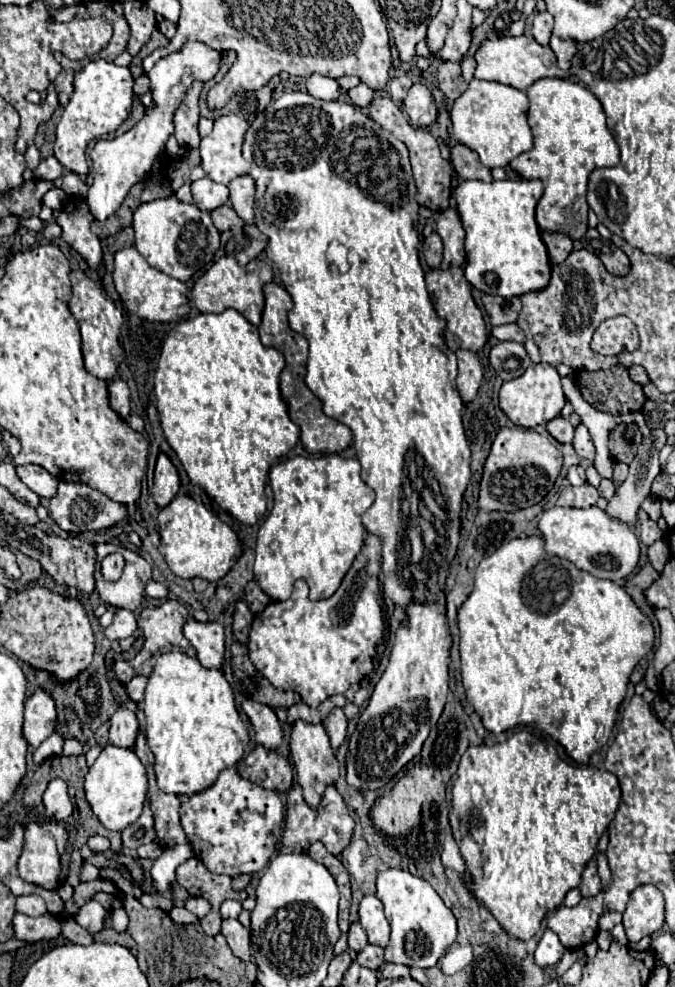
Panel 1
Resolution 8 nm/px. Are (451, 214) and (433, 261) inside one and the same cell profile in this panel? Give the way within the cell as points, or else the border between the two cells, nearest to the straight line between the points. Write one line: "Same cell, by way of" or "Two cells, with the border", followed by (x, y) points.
Two cells, with the border (434, 232), (437, 232), (439, 234), (439, 237), (441, 237), (441, 241), (443, 242), (444, 251), (441, 267)

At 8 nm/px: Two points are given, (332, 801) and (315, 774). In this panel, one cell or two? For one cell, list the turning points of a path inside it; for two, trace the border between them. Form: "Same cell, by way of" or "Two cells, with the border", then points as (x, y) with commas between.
Two cells, with the border (295, 781), (302, 787), (303, 797), (307, 805), (312, 808), (319, 806), (327, 787), (335, 784)

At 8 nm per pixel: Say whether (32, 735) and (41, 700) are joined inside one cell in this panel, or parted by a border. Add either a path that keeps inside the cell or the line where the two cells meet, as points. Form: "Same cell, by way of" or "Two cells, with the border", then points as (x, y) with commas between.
Same cell, by way of (37, 726)

